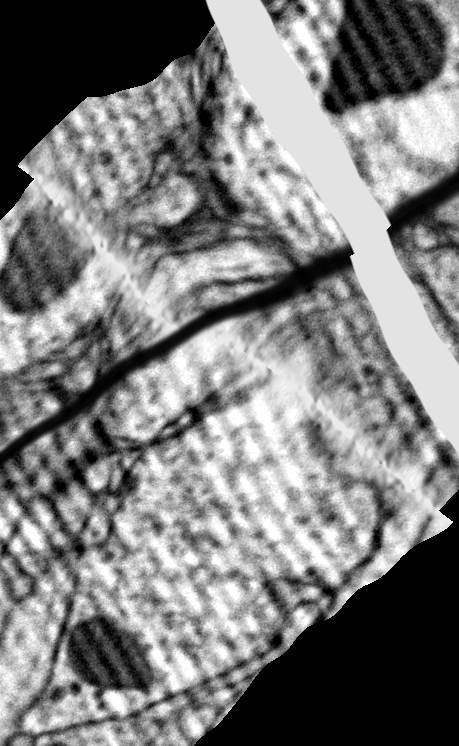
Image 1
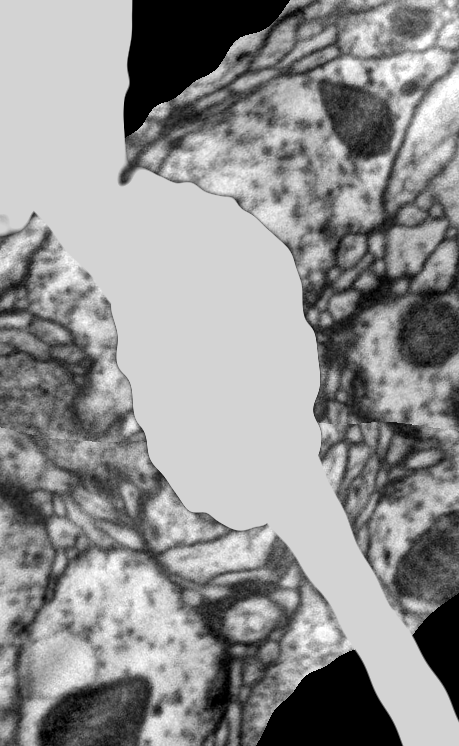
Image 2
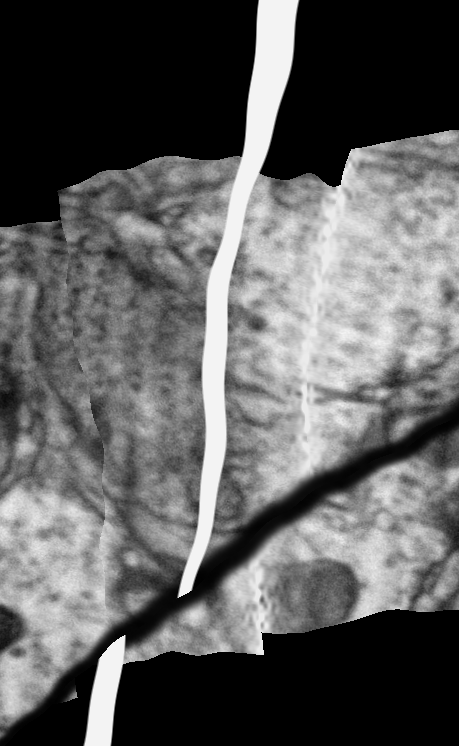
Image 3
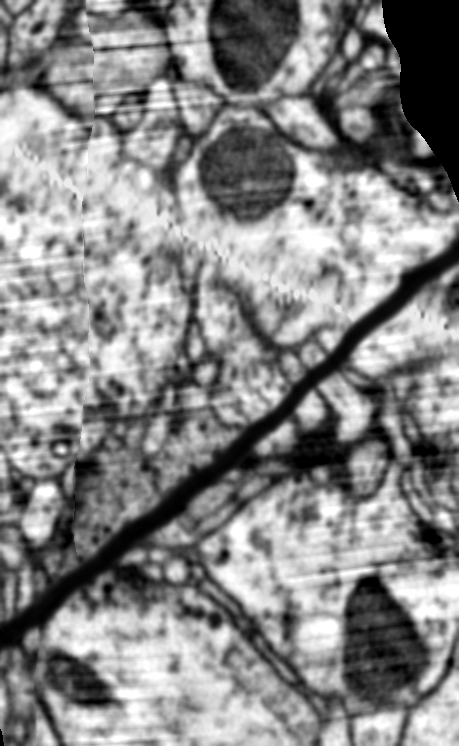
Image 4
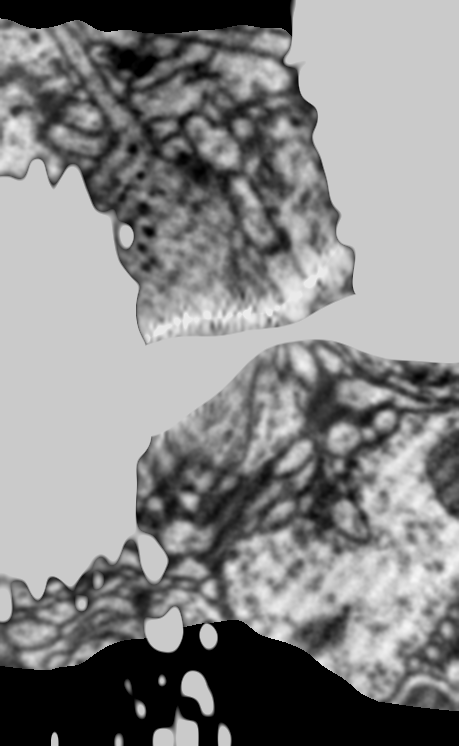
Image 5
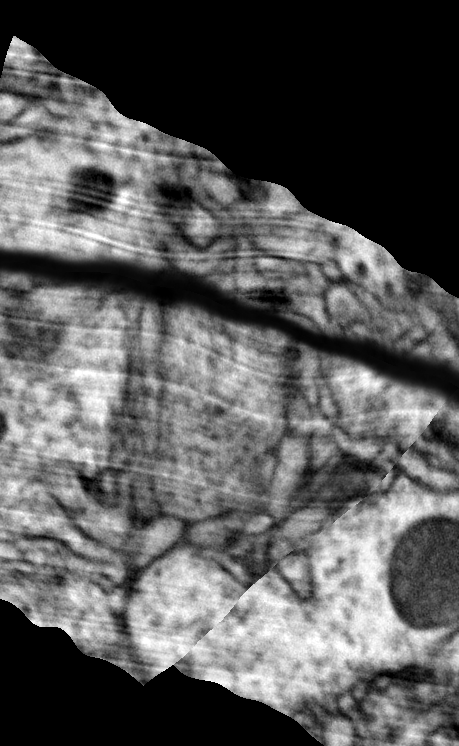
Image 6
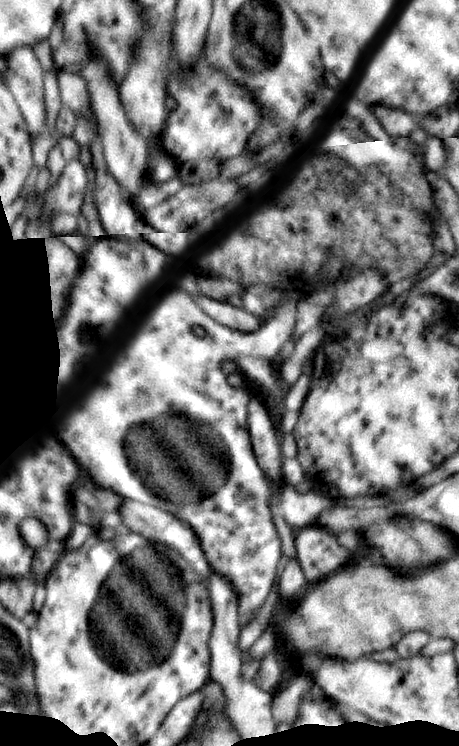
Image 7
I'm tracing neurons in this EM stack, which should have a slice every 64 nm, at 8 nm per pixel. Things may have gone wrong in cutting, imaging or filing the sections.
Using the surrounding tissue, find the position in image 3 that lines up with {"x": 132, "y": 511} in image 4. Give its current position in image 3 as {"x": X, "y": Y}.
{"x": 113, "y": 324}

